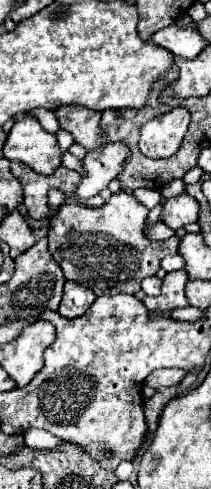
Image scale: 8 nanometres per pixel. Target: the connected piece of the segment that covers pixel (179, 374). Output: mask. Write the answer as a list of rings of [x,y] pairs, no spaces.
[[[157,369],[151,375],[147,375],[145,385],[153,389],[163,389],[163,387],[173,387],[185,377],[185,371],[181,369]]]

